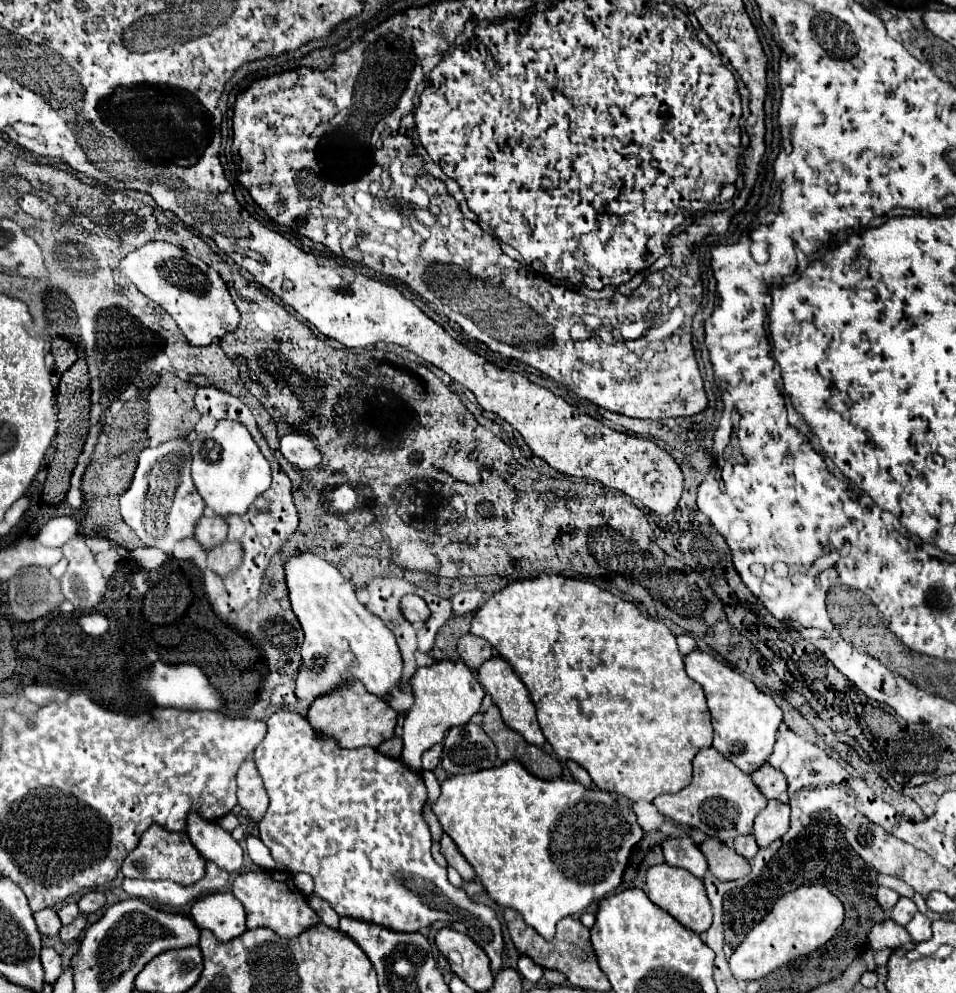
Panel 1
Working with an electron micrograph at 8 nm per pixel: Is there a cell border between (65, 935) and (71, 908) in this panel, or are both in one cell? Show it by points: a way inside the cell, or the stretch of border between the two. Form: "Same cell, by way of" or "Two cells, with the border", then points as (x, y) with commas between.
Two cells, with the border (63, 926), (69, 925), (70, 923), (72, 923), (72, 921), (75, 921), (79, 916), (82, 915)

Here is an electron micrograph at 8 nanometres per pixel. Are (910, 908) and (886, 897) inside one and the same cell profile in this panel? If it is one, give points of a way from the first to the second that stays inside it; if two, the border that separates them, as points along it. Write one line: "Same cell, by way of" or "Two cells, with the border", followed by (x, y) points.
Two cells, with the border (888, 913), (892, 910), (892, 907), (896, 905), (898, 899), (901, 896)

